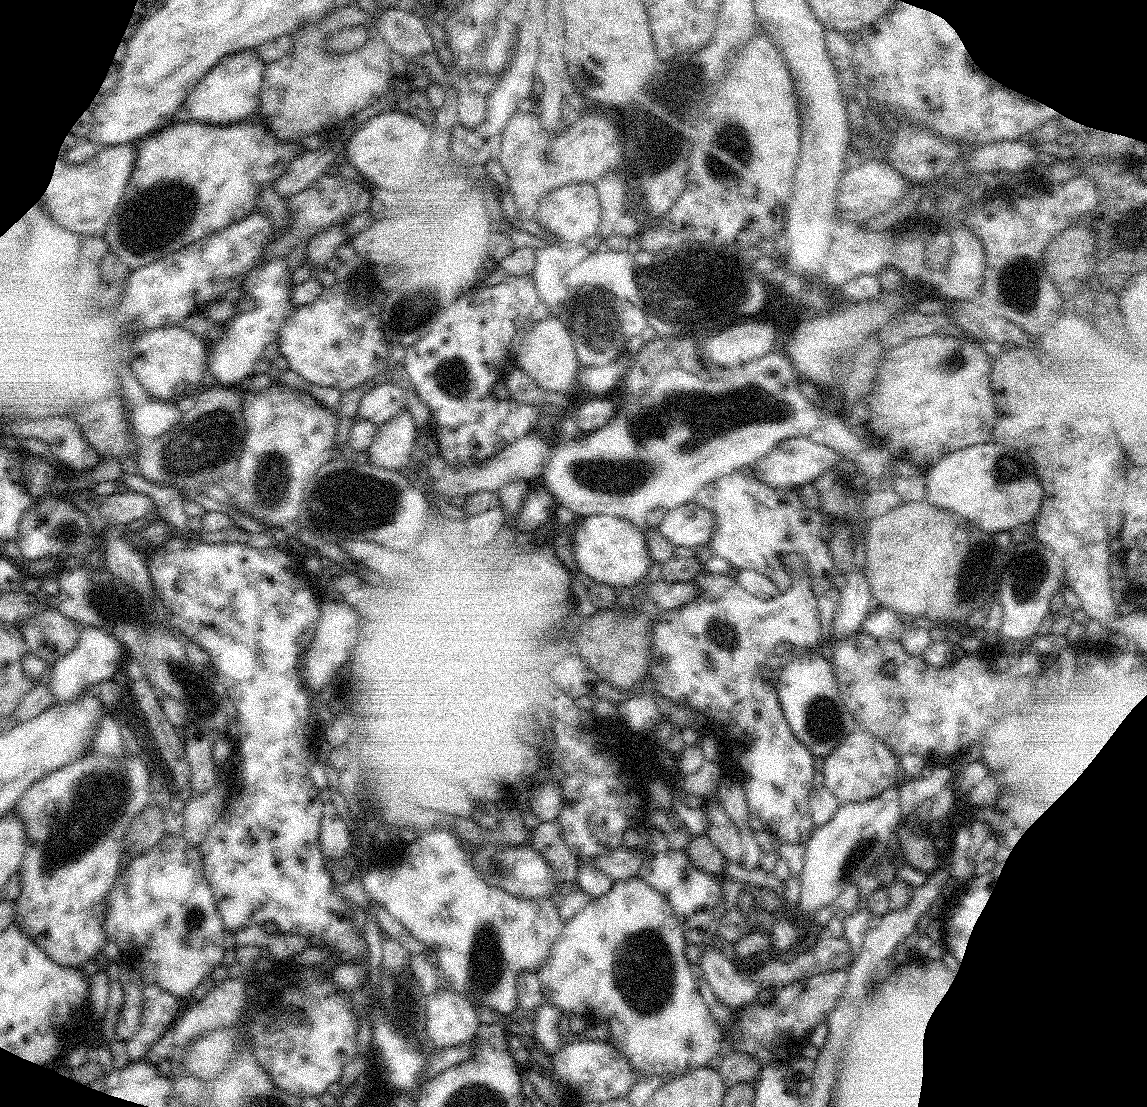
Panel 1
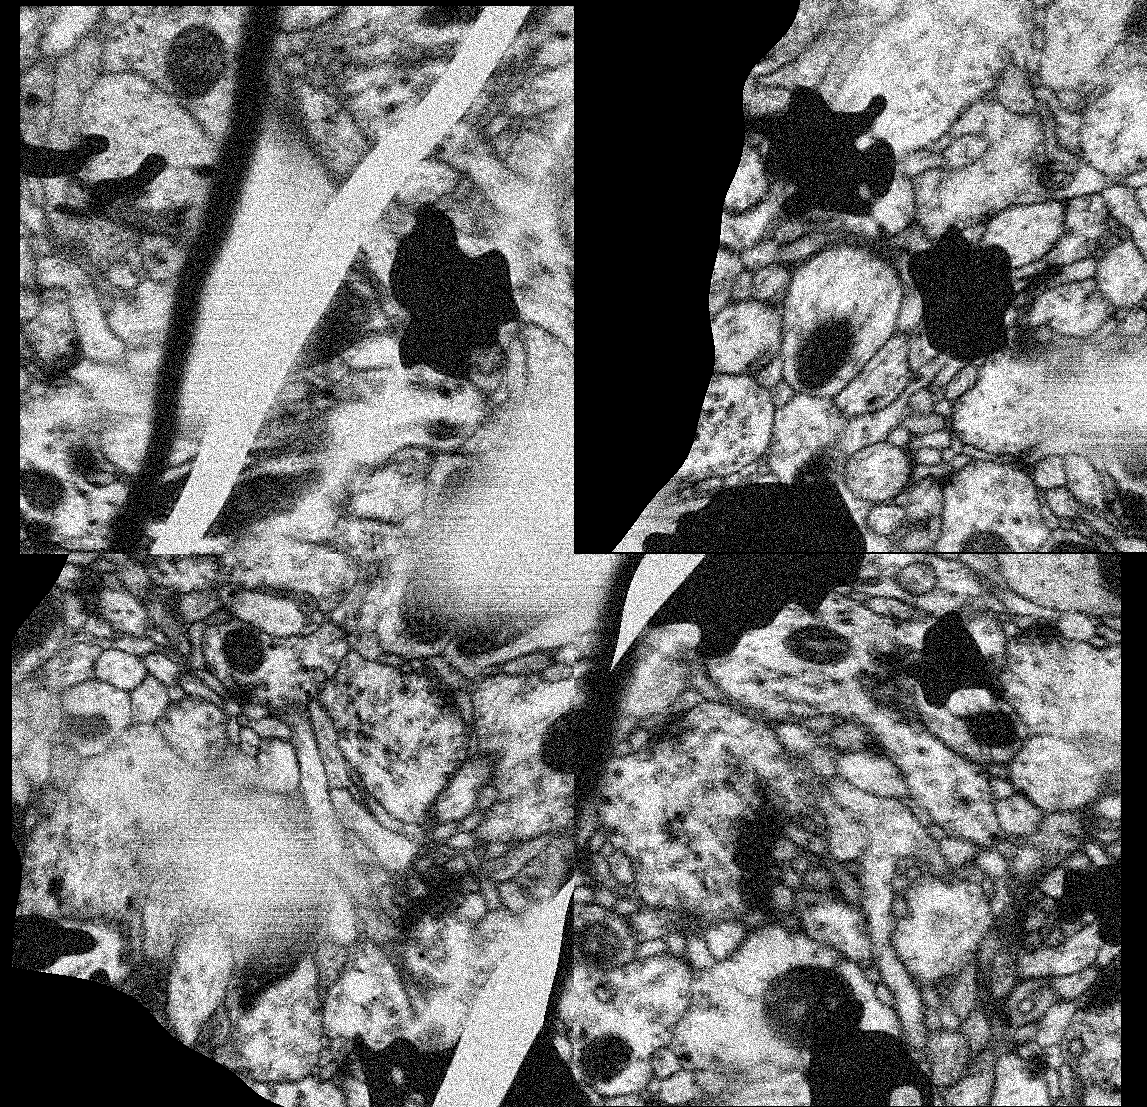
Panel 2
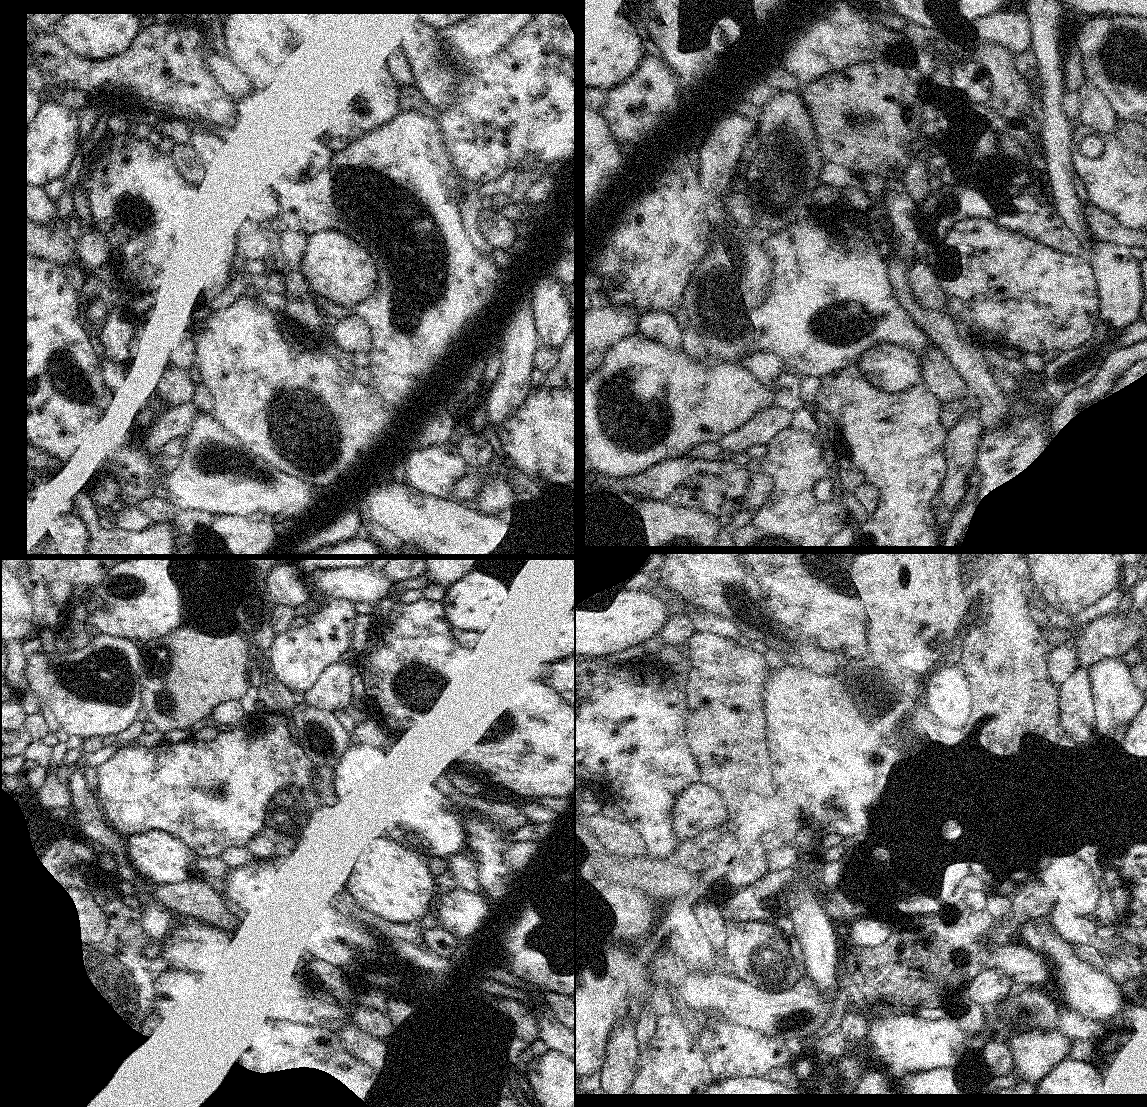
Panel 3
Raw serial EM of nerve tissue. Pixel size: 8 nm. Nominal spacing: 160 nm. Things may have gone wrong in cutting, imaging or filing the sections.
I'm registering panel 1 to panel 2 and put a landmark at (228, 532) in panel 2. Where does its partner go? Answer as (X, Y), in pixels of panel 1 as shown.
(626, 496)

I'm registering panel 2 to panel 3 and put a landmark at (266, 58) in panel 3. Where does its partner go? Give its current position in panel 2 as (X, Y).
(855, 345)

